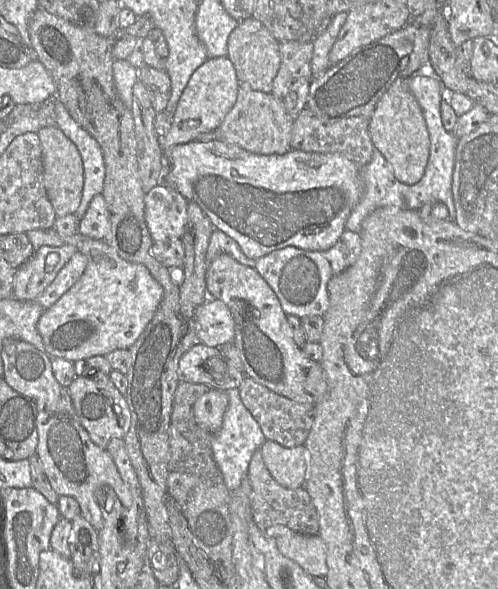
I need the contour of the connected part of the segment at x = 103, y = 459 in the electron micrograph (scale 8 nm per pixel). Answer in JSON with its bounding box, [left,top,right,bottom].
[37,387,132,531]

